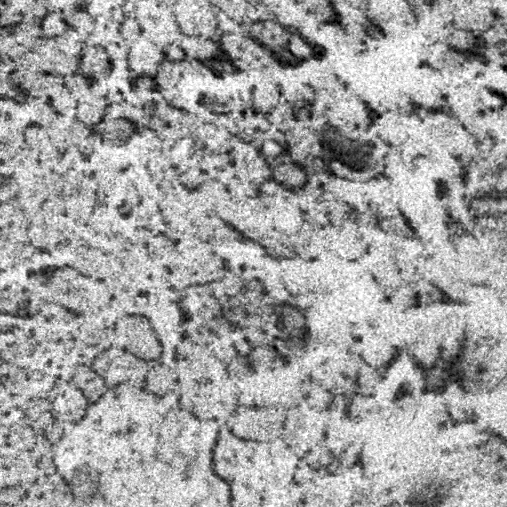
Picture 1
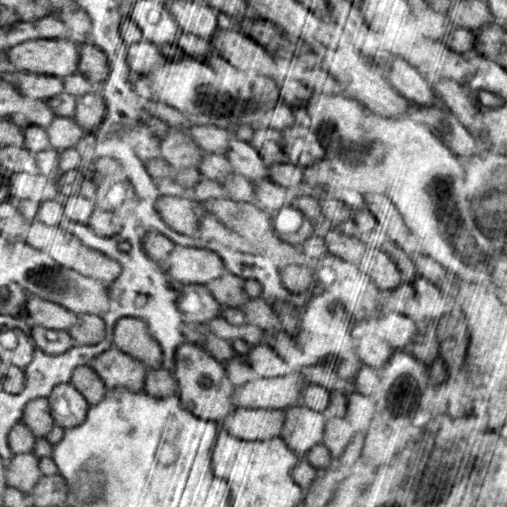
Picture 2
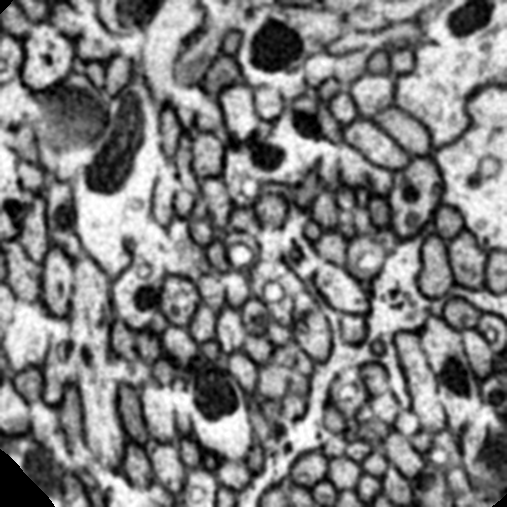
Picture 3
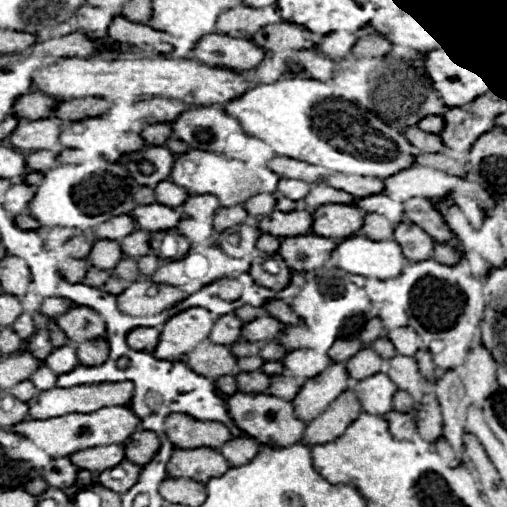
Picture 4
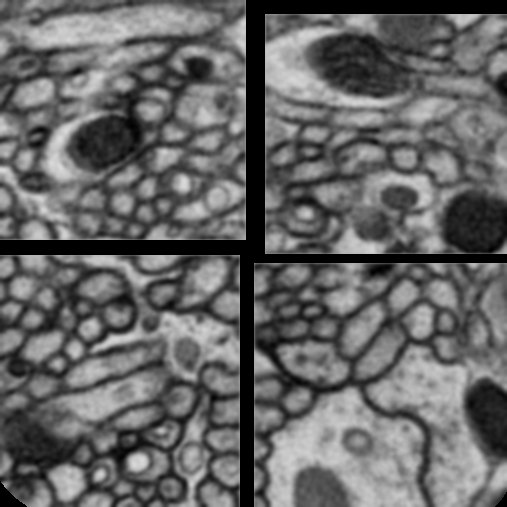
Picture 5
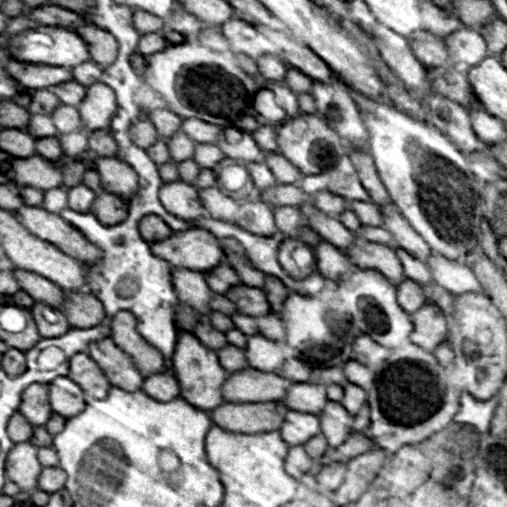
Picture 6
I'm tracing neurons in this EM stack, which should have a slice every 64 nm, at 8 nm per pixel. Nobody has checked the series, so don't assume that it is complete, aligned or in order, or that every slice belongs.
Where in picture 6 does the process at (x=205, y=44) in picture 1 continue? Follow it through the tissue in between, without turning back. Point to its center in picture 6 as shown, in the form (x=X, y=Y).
(x=182, y=23)

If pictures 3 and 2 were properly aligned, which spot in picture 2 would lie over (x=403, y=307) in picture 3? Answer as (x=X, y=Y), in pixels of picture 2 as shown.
(x=132, y=294)

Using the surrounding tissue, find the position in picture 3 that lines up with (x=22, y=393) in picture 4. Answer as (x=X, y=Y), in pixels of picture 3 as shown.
(x=426, y=443)

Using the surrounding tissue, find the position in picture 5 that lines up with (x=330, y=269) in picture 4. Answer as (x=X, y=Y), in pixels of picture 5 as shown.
(x=367, y=208)

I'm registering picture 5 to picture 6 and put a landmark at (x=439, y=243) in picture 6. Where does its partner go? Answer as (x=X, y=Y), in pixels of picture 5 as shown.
(x=382, y=99)

